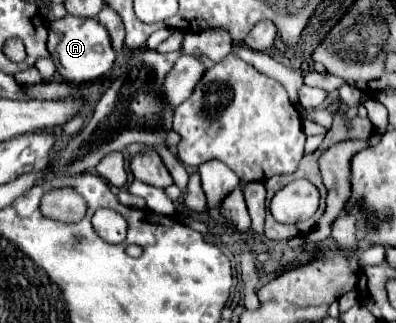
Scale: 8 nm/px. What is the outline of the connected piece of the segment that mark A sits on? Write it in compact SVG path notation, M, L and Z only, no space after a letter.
M66 16L62 20L54 20L48 26L48 52L56 64L58 74L62 80L68 84L82 84L100 78L106 74L116 58L116 52L110 46L110 36L106 28L98 20L88 20L88 18L78 18L78 16Z

